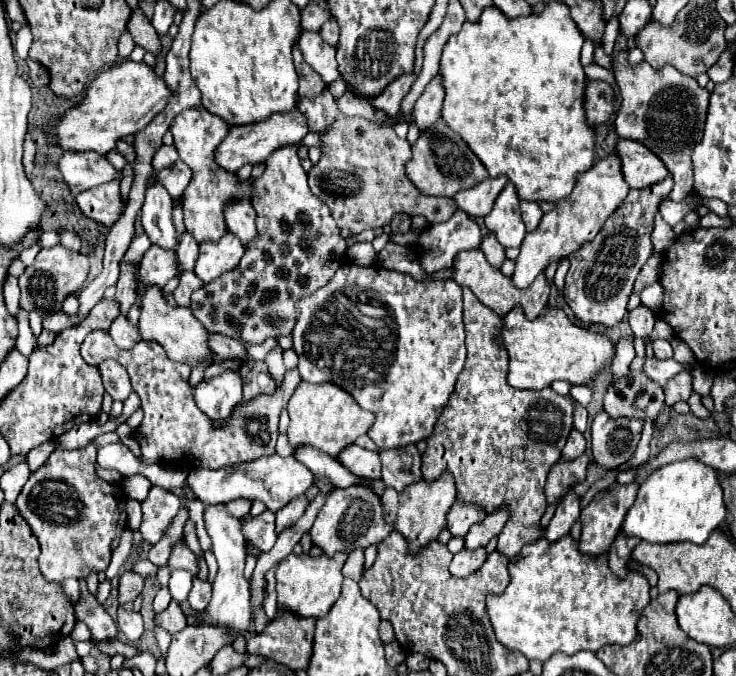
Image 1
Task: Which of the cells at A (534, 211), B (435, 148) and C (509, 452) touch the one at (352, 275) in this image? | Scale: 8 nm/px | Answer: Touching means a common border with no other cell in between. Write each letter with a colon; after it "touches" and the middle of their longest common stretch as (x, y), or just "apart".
A: apart
B: apart
C: touches (463, 363)

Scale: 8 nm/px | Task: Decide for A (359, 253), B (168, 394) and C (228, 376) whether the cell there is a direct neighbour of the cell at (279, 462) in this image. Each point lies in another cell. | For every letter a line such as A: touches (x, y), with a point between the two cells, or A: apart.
A: apart
B: touches (233, 465)
C: apart

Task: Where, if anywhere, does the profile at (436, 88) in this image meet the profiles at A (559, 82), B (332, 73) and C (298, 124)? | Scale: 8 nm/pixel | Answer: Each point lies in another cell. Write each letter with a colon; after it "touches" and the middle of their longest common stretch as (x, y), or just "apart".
A: touches (444, 91)
B: apart
C: apart

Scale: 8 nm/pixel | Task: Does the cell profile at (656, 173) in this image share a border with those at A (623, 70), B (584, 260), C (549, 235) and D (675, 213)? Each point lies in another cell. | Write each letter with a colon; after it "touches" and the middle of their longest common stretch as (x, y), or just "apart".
A: touches (651, 150)
B: touches (646, 186)
C: touches (622, 170)
D: apart

